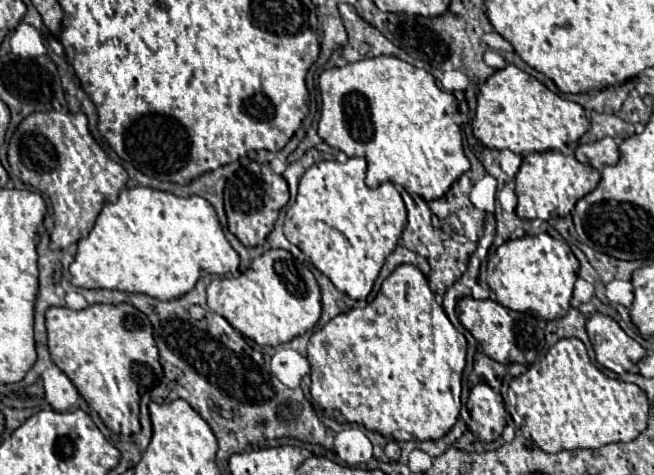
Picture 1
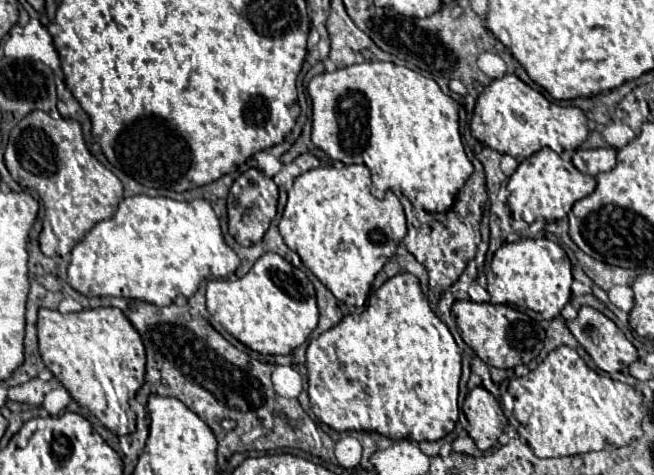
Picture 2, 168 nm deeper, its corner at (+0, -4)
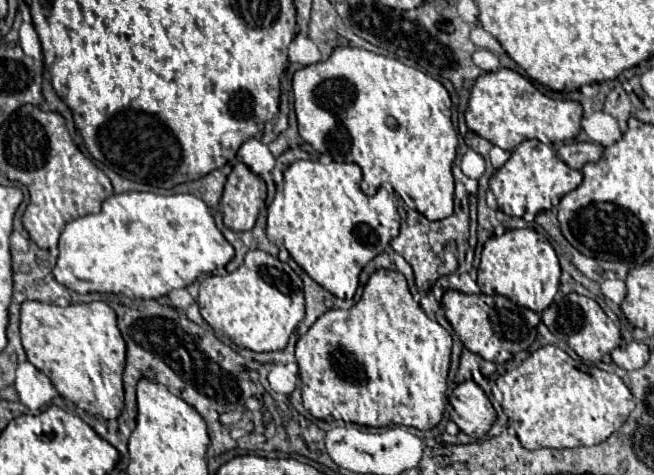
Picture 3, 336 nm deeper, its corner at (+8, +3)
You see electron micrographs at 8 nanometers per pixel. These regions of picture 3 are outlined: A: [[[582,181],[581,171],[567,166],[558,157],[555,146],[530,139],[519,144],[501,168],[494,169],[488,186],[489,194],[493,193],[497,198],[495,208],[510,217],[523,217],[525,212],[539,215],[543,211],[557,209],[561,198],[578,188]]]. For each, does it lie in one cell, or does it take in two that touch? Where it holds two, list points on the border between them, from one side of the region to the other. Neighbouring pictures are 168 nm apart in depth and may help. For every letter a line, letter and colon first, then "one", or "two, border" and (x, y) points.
A: one

